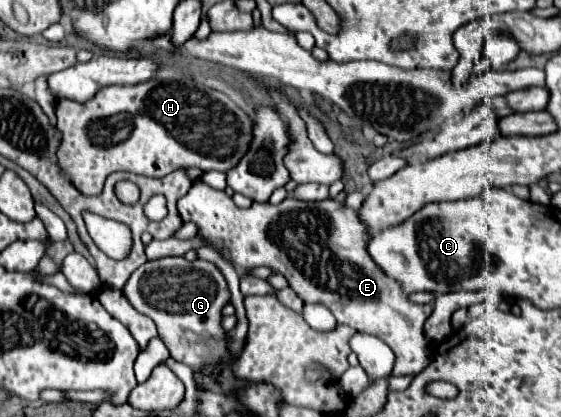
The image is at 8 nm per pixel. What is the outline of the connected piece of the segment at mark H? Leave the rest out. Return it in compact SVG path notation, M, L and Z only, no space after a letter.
M150 79L138 85L102 87L86 103L56 101L56 127L62 133L60 167L82 195L100 195L112 171L164 177L178 167L228 171L250 145L250 117L230 97L192 79Z

